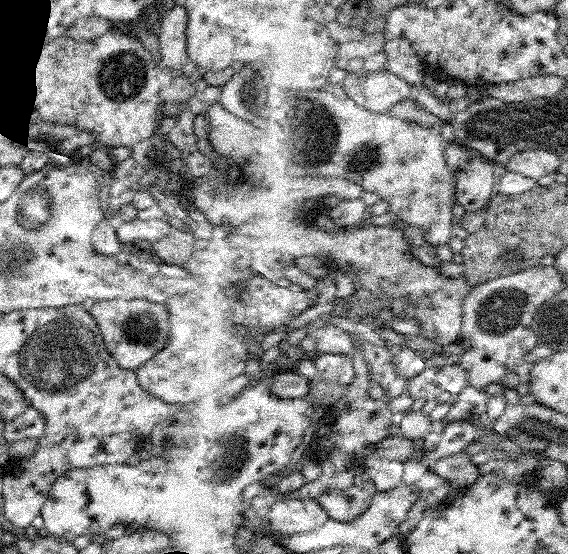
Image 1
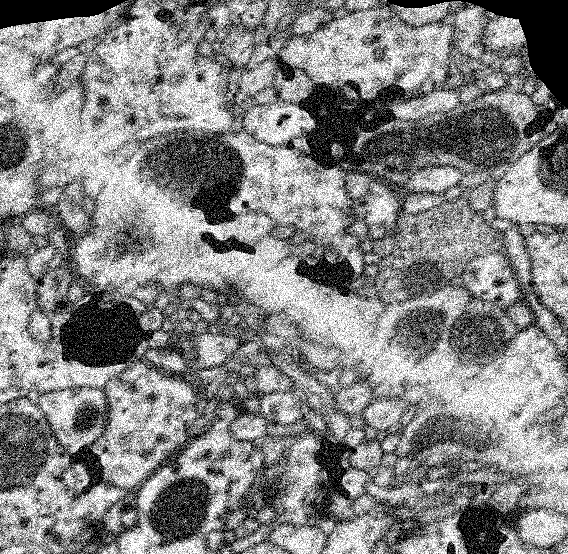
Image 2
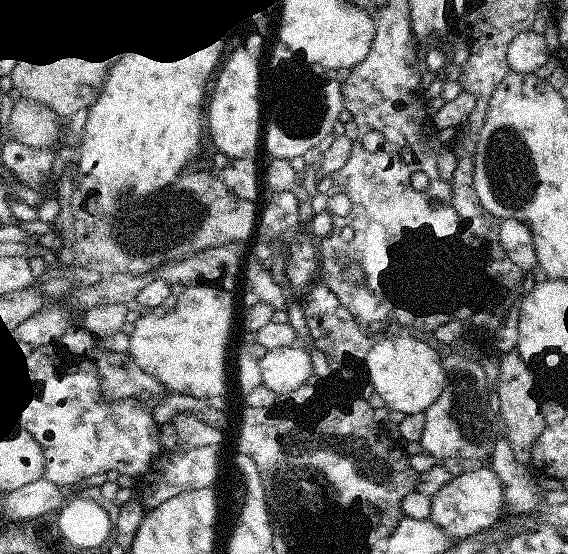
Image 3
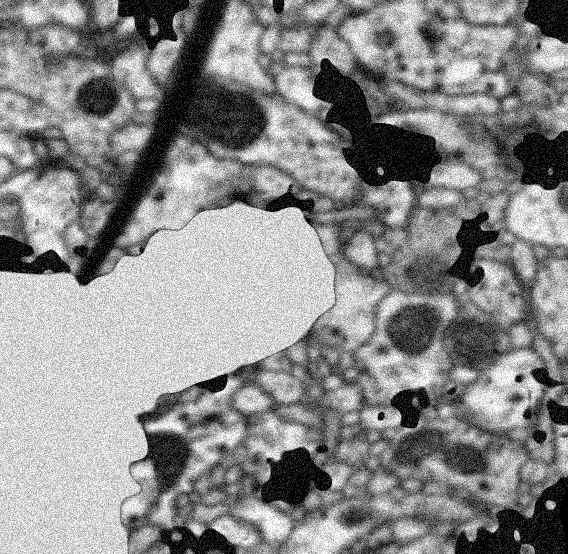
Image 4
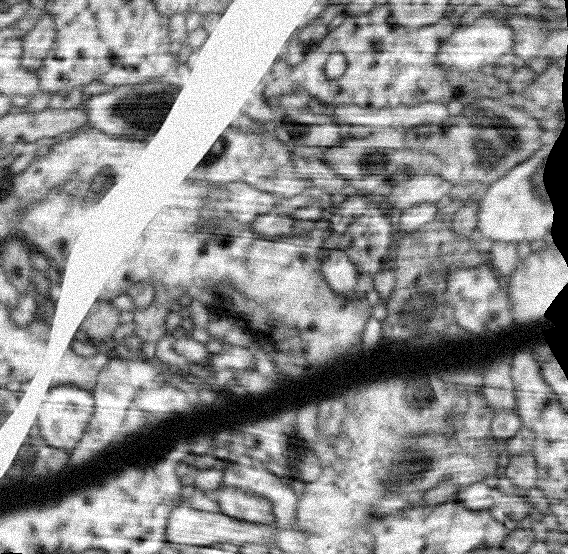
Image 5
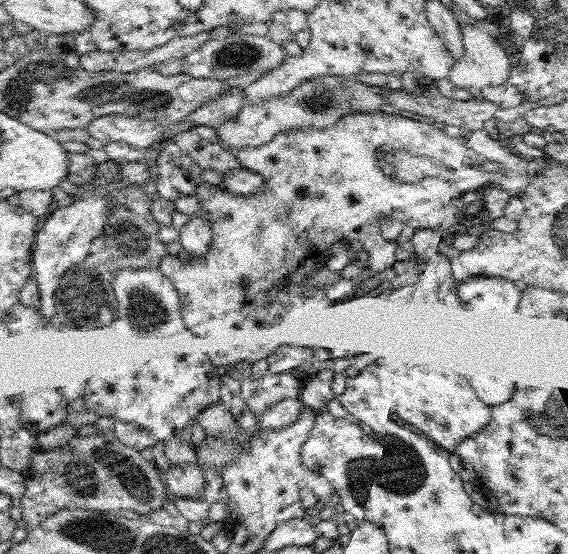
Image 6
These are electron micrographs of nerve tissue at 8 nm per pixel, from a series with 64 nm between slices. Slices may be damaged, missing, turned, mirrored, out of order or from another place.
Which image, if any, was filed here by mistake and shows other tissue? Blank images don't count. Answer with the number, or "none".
3

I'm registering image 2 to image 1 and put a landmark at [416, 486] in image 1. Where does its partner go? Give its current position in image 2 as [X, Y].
[375, 519]

